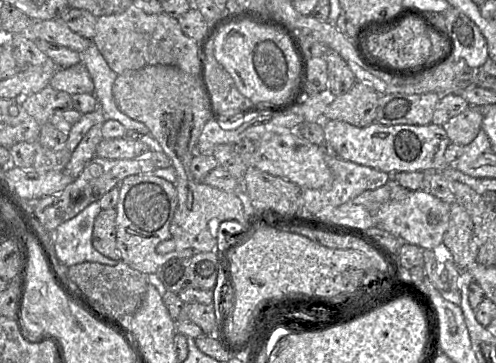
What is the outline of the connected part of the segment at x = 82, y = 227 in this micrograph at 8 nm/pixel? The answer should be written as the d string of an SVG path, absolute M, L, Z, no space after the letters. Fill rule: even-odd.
M93 202L55 229L53 245L60 263L70 267L83 262L97 262L108 266L119 262L105 257L92 245L94 220L101 210L99 203Z

